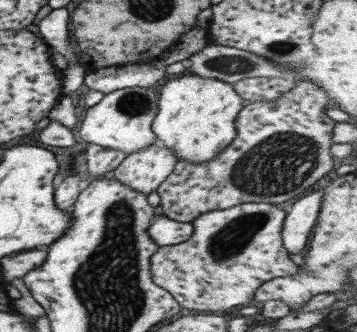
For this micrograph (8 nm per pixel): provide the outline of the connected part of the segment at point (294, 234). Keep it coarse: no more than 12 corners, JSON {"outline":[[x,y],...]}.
{"outline":[[322,190],[296,200],[285,212],[280,236],[289,254],[306,246]]}

